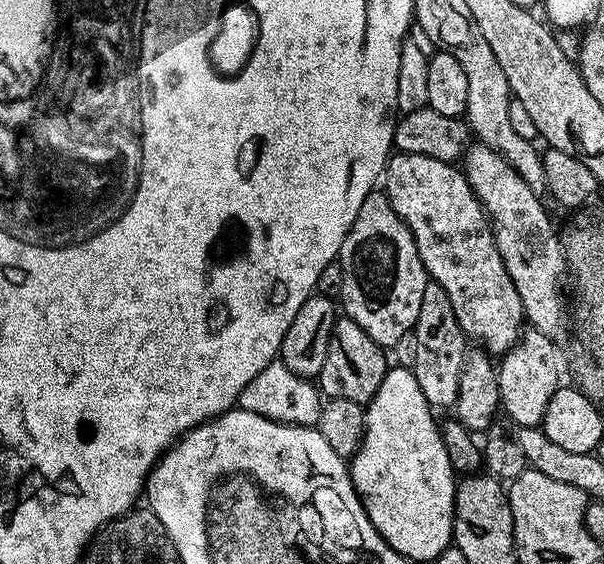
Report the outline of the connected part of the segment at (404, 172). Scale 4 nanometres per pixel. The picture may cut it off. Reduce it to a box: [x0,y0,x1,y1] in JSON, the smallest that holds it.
[382,152,526,355]

